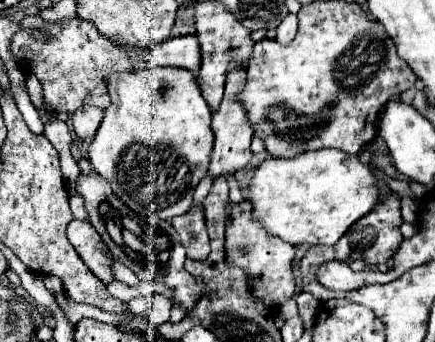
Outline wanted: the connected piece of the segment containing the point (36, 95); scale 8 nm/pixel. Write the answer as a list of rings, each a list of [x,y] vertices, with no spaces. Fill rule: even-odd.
[[[32,74],[26,76],[26,88],[28,88],[28,94],[30,94],[30,100],[36,108],[44,108],[42,104],[42,88],[40,88],[40,82],[38,78],[34,78]]]

